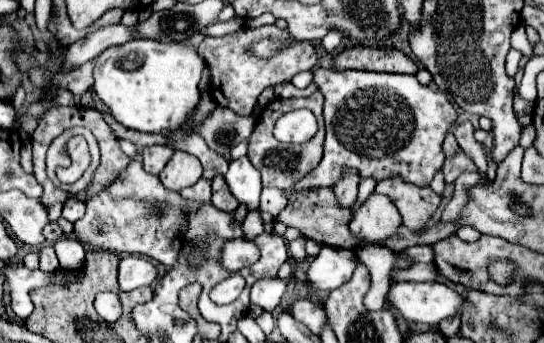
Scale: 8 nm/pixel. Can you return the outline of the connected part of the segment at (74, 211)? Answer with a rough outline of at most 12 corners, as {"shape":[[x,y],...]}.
{"shape":[[75,199],[63,207],[63,217],[71,223],[81,219],[85,205]]}

